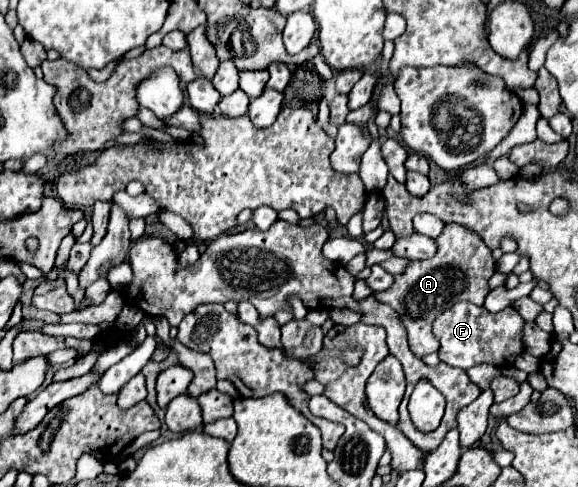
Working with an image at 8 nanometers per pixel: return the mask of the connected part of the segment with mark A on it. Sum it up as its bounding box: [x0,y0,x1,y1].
[377,224,495,360]

